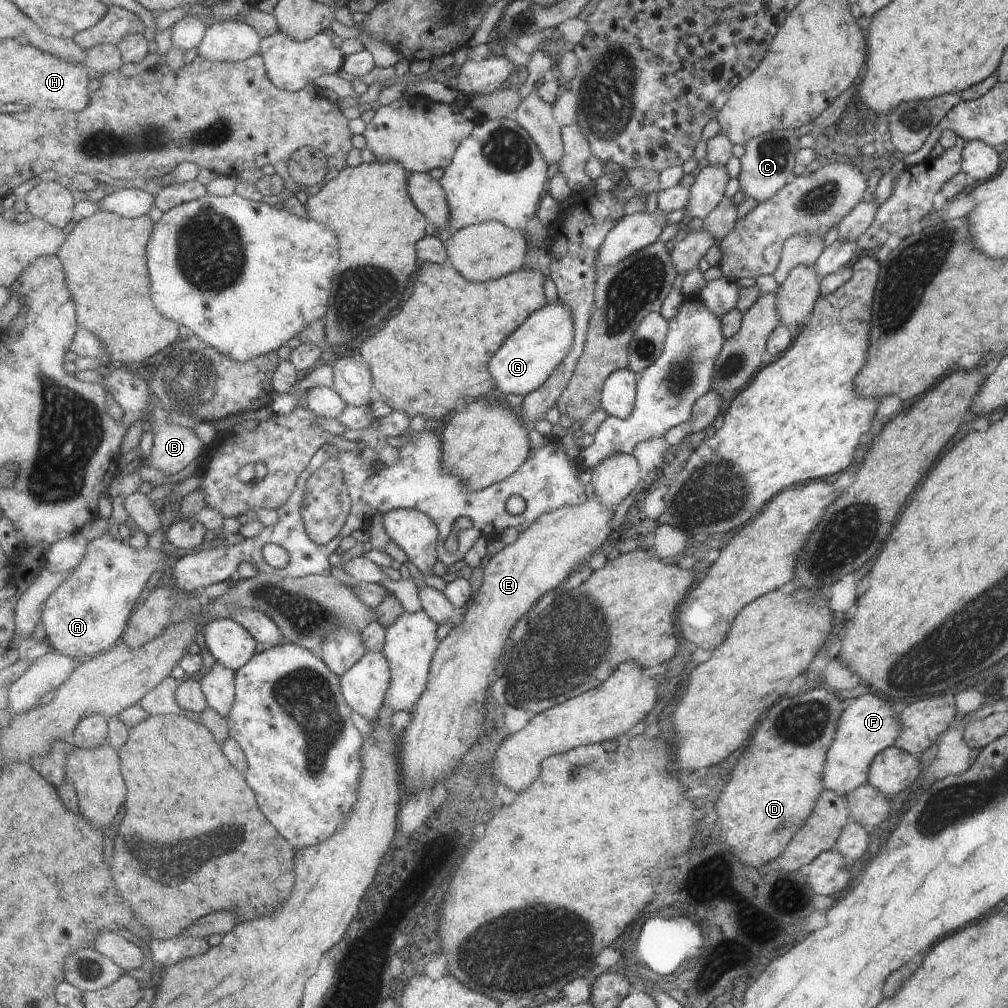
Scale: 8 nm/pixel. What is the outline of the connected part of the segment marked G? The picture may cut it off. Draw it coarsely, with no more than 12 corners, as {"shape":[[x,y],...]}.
{"shape":[[557,298],[491,360],[499,396],[541,388],[576,339]]}

